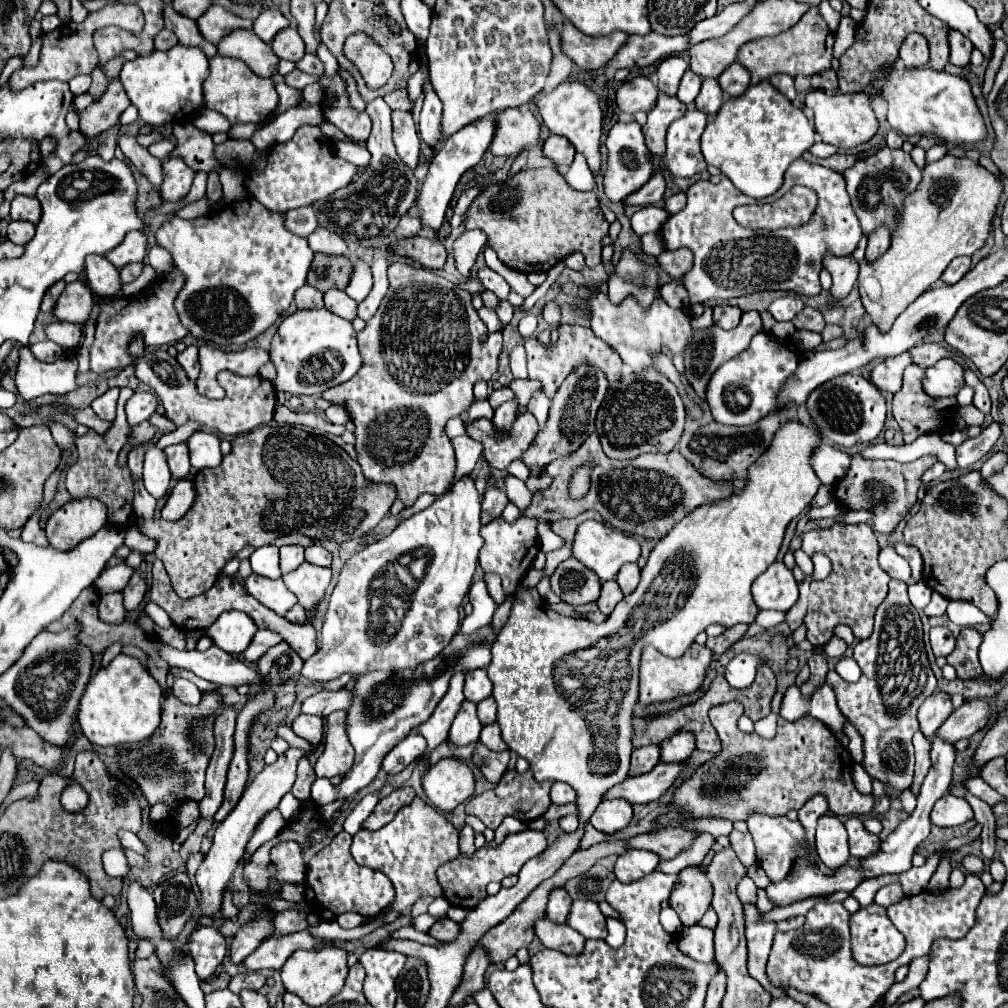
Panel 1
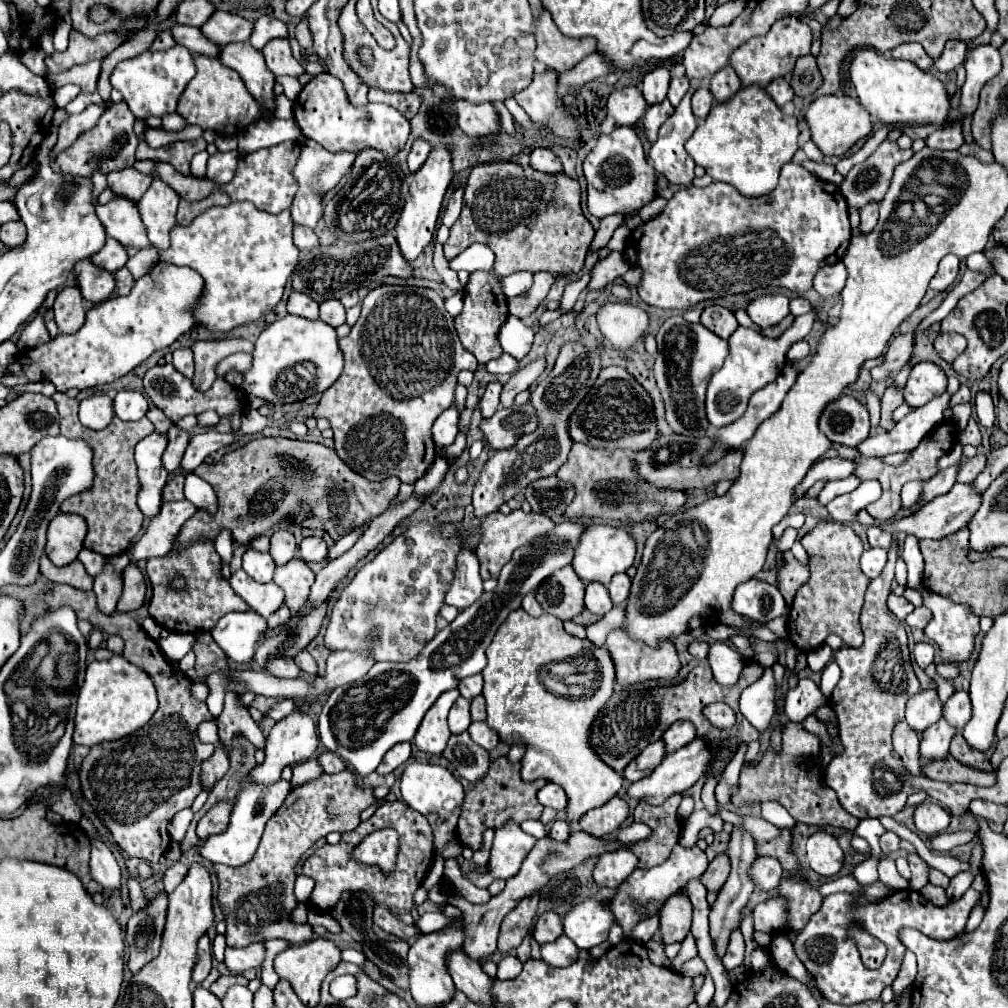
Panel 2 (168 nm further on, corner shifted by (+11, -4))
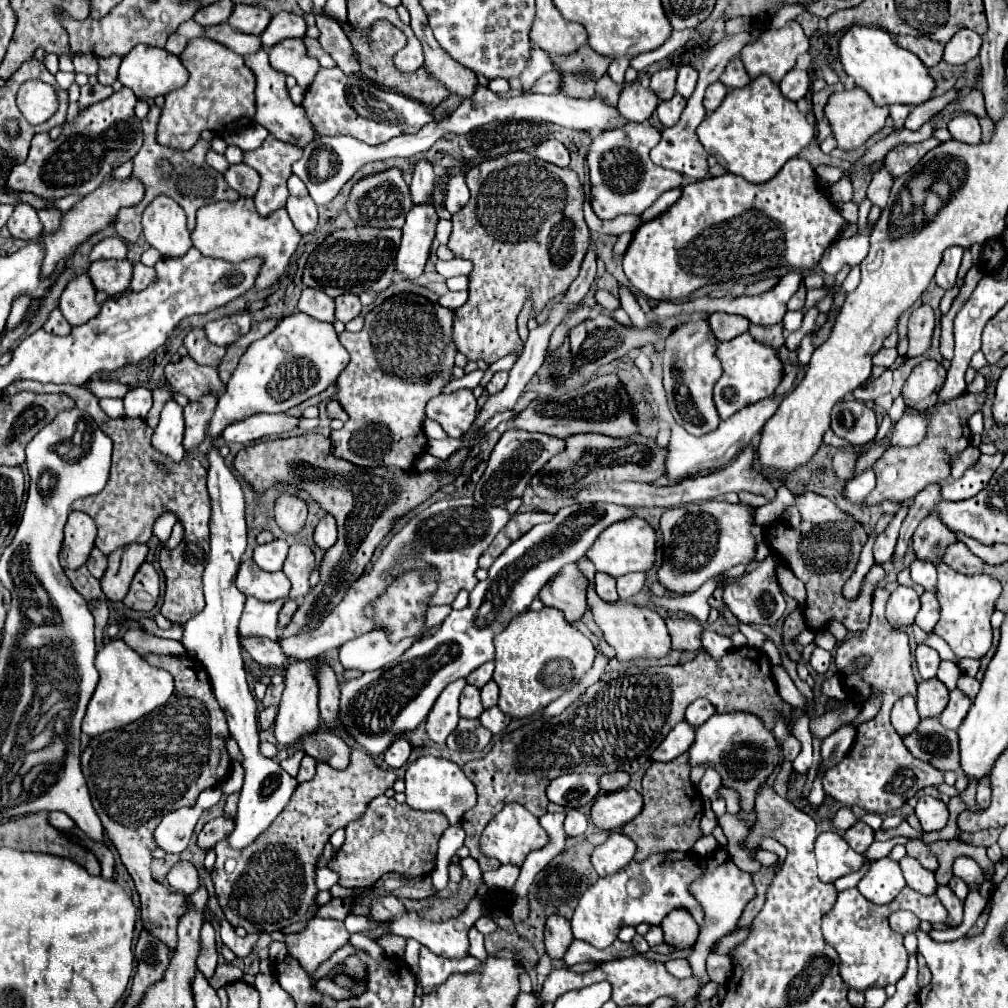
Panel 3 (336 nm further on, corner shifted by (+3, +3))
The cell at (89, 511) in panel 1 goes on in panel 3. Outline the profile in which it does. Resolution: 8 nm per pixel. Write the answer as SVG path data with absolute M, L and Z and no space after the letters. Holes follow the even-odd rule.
M72 511L64 527L60 563L64 569L78 569L86 563L96 539L96 523L82 511Z

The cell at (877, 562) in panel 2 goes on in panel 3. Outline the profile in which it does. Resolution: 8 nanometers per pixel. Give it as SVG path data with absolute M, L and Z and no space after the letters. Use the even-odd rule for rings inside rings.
M904 505L904 509L900 509L900 513L896 513L896 517L890 521L886 531L876 537L876 545L874 545L876 563L886 563L892 557L894 547L896 547L896 539L898 539L898 531L900 531L900 523L904 521L904 517L908 513L908 507L910 505Z

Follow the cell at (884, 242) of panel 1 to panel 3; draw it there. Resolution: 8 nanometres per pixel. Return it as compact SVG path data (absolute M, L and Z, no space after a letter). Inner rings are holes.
M878 171L872 175L872 181L870 181L870 187L868 187L868 199L872 201L872 205L878 205L880 209L884 209L886 201L888 201L888 193L890 193L890 187L892 187L892 177L886 173L886 171Z

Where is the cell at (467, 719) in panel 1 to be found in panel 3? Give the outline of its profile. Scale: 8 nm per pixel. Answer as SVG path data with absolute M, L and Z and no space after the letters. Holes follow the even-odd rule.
M466 685L460 695L460 717L478 719L482 711L484 711L484 707L480 703L480 689Z

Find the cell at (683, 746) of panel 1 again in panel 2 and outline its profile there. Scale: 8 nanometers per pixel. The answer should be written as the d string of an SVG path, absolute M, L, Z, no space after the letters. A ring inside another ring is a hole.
M678 720L678 722L674 722L674 724L664 732L662 740L664 740L668 752L674 752L674 750L686 746L694 736L696 736L694 724L688 722L688 720Z

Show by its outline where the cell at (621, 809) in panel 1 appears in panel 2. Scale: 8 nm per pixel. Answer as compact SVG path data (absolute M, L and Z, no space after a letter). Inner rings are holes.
M614 796L612 800L608 800L608 804L588 810L580 818L580 826L586 834L600 838L604 834L618 830L626 818L628 818L628 804L620 796Z

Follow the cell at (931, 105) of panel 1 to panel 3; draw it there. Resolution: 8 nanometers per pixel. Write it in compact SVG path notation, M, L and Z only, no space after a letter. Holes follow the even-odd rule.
M850 27L840 39L840 61L856 85L862 87L880 107L896 103L922 105L936 89L936 81L932 81L924 63L914 53L898 47L894 39L878 27Z

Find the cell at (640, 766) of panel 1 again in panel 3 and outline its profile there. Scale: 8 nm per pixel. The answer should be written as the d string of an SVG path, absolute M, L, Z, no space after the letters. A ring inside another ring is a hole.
M680 721L680 723L666 735L666 739L652 751L650 761L662 761L662 763L666 763L666 761L672 761L672 759L676 759L678 755L686 753L688 747L690 747L692 741L694 741L694 733L696 733L694 727L690 727L686 721Z

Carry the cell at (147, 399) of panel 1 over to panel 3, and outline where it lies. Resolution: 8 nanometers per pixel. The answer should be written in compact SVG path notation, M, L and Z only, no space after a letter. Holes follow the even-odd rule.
M134 387L124 397L124 411L128 417L144 419L152 407L152 391L146 387Z

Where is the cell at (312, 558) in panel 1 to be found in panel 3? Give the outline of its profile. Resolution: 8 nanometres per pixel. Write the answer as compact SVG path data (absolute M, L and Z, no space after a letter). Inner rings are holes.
M326 515L318 525L316 525L316 531L314 531L314 543L320 547L320 549L330 549L334 543L336 543L336 521L332 519L332 515Z

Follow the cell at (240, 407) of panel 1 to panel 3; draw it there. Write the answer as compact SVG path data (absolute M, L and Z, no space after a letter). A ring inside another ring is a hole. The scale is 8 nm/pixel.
M182 357L178 363L168 363L164 367L166 383L190 401L198 401L206 395L224 395L226 385L220 381L216 367L202 367L190 357Z

